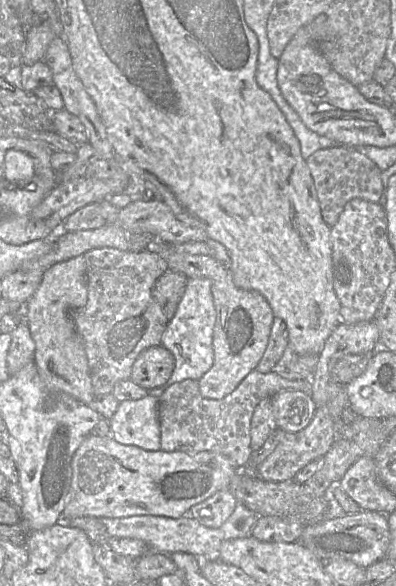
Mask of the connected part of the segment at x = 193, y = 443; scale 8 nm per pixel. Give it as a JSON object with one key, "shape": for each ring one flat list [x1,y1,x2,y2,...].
{"shape":[[251,371,234,391,219,400,201,396,197,380,186,379,168,386,157,398,161,450,195,454,212,451,227,457,237,471,248,464,251,448,251,418,261,400,286,391,300,391,310,395,312,380,286,380,274,372]]}

